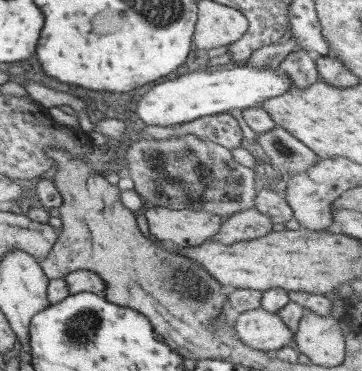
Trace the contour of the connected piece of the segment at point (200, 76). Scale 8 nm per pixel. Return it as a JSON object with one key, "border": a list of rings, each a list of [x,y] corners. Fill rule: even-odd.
{"border":[[[230,65],[222,68],[194,71],[169,82],[157,84],[137,102],[135,114],[149,126],[182,125],[202,117],[228,113],[231,110],[247,110],[264,103],[268,98],[285,94],[292,79],[286,71],[278,74],[276,69],[257,70],[247,65]]]}

